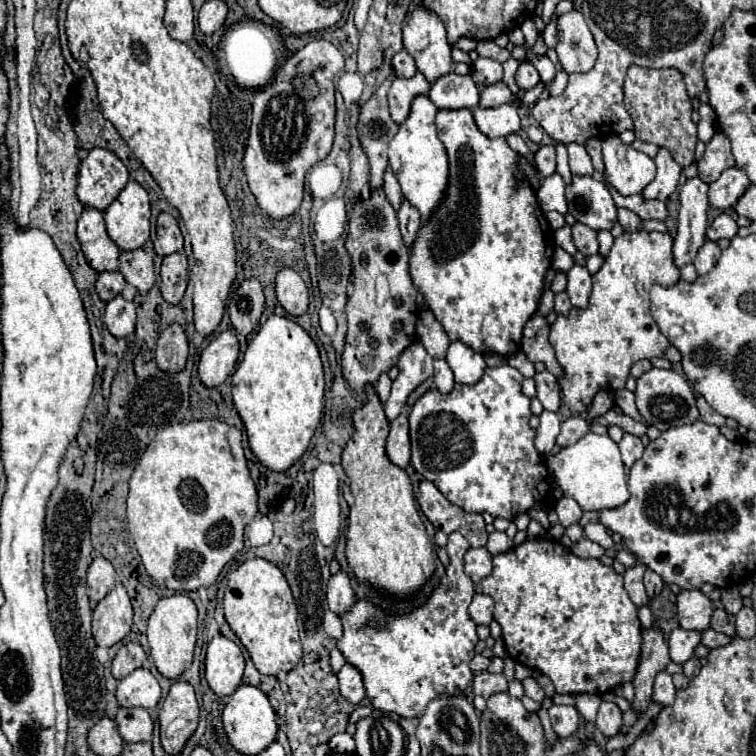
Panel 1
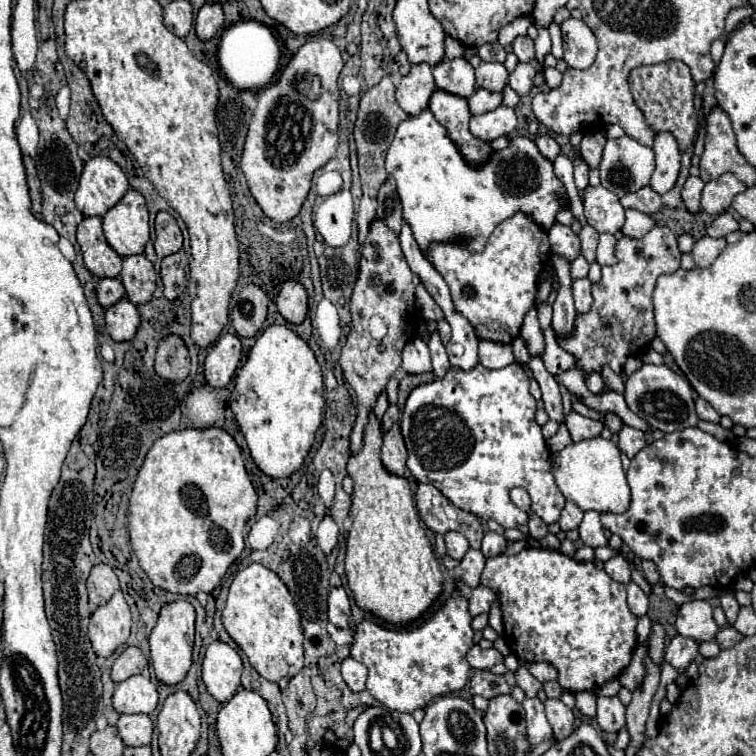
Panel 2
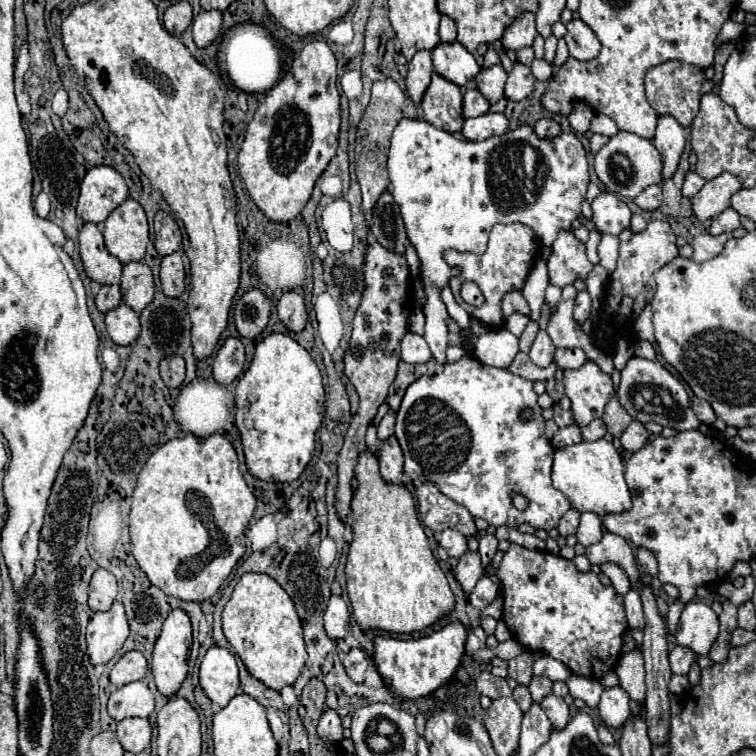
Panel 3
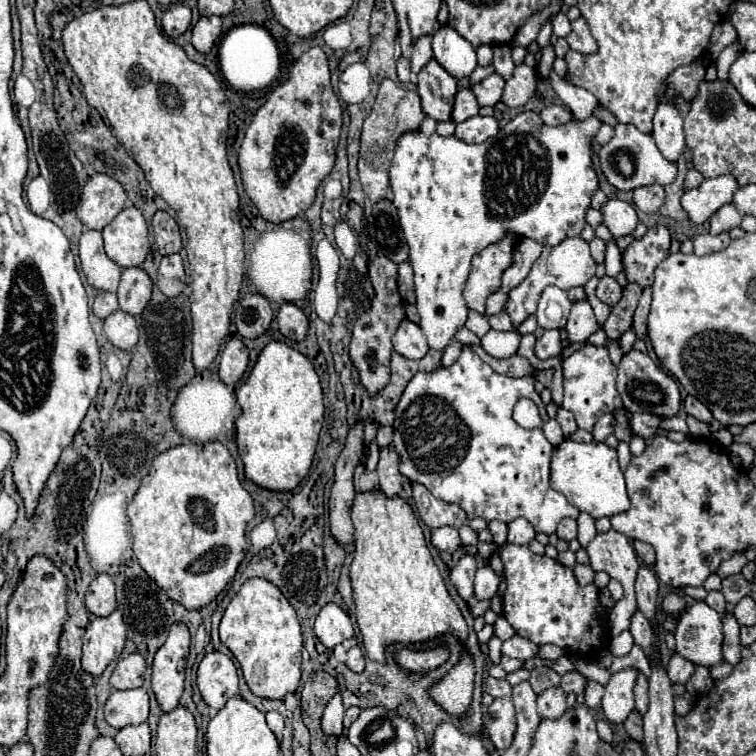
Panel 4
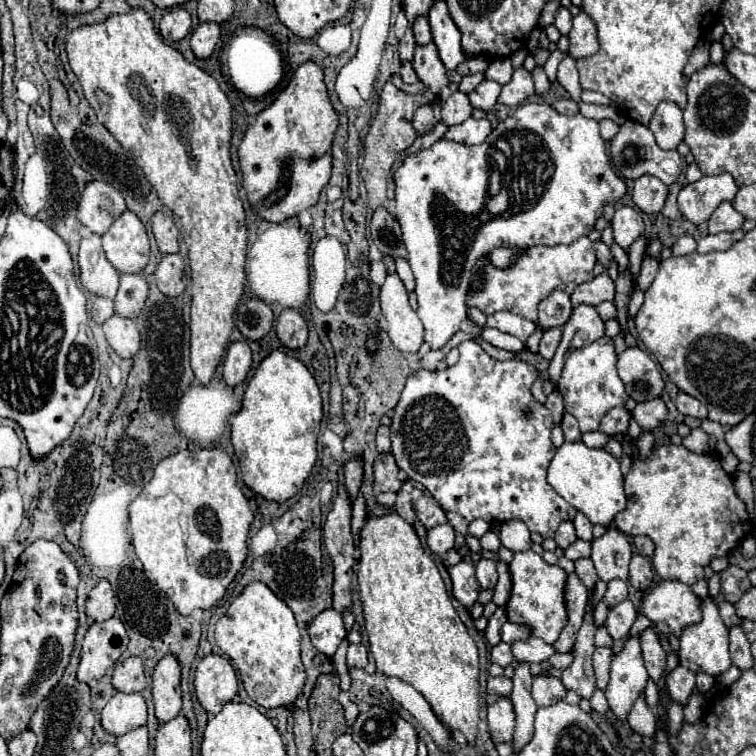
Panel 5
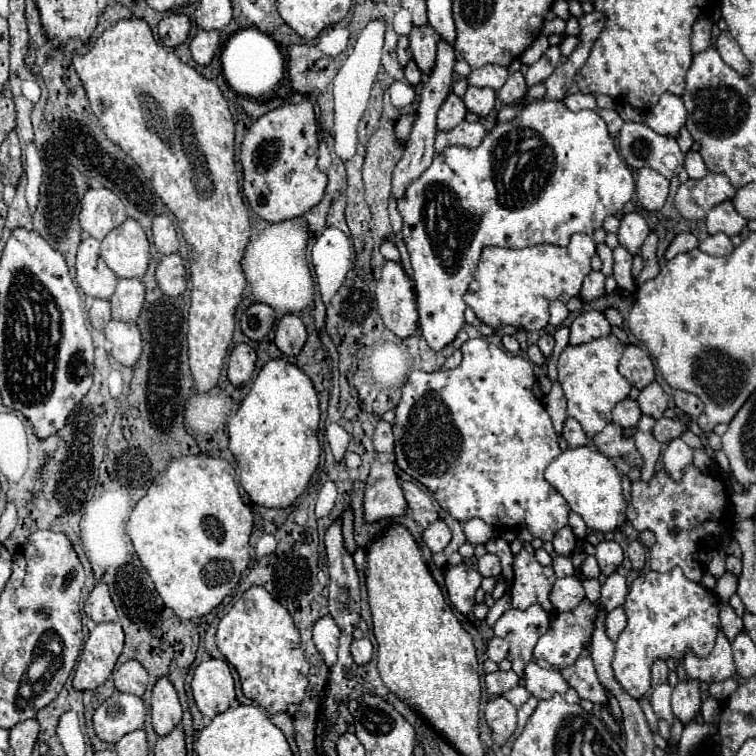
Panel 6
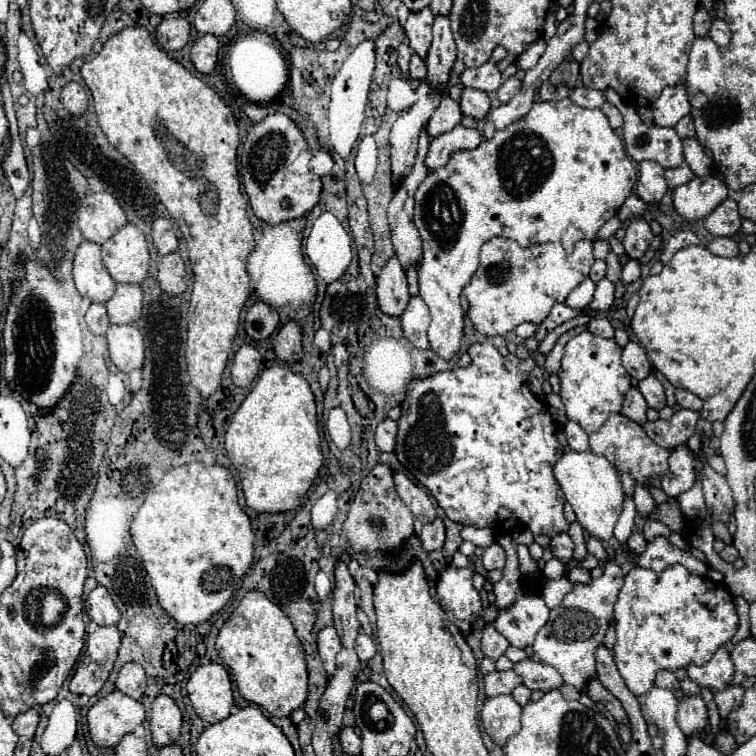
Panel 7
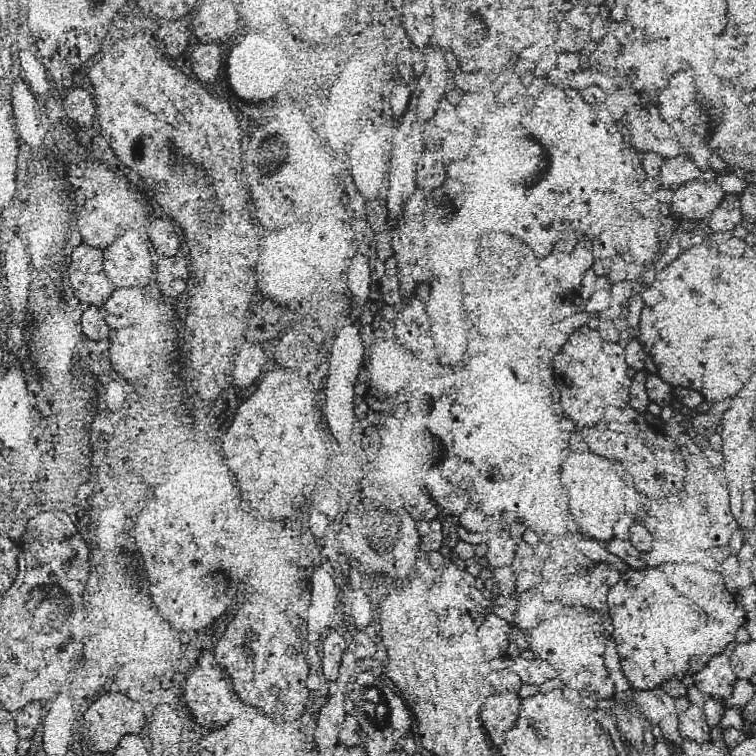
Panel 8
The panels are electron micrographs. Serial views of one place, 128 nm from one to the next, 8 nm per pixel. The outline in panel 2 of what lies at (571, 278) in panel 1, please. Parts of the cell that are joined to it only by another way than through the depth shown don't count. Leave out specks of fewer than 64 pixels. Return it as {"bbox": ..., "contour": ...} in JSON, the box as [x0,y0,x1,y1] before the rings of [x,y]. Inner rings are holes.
{"bbox":[572,280,592,314],"contour":[[[574,280],[572,290],[574,290],[574,302],[576,302],[576,312],[578,314],[586,314],[592,306],[592,294],[590,294],[590,280]]]}

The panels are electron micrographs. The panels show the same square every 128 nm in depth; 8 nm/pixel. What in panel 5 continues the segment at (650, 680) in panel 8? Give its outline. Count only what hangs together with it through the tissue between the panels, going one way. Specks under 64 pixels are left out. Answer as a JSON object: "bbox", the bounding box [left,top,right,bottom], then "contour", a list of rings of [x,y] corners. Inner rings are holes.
{"bbox":[606,580,702,720],"contour":[[[662,580],[644,592],[640,614],[652,622],[650,630],[658,638],[668,638],[670,634],[680,638],[686,626],[702,620],[700,604],[702,600],[690,586],[678,580]],[[634,634],[624,640],[622,650],[614,654],[610,666],[610,682],[606,688],[606,698],[612,712],[618,718],[626,720],[626,716],[632,710],[632,704],[636,702],[638,696],[642,696],[646,682],[648,672],[642,660],[640,634]]]}

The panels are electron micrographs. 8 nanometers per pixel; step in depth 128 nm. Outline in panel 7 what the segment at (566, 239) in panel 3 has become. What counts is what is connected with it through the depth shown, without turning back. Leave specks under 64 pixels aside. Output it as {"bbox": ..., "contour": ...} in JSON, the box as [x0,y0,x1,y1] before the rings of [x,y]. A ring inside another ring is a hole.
{"bbox":[464,238,594,336],"contour":[[[492,238],[480,248],[480,262],[490,262],[484,274],[474,274],[464,286],[470,302],[468,316],[476,330],[484,336],[506,336],[522,322],[541,324],[557,301],[555,293],[564,292],[564,302],[570,292],[588,276],[594,262],[592,242],[580,240],[572,254],[566,254],[562,244],[518,246],[508,238]]]}

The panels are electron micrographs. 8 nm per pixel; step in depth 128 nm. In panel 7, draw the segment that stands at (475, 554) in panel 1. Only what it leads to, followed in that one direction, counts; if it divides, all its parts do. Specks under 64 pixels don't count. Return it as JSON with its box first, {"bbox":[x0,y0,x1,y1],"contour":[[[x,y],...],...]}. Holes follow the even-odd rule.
{"bbox":[436,566,482,622],"contour":[[[448,566],[436,580],[436,598],[440,606],[454,618],[474,622],[482,614],[482,600],[472,586],[472,570]]]}

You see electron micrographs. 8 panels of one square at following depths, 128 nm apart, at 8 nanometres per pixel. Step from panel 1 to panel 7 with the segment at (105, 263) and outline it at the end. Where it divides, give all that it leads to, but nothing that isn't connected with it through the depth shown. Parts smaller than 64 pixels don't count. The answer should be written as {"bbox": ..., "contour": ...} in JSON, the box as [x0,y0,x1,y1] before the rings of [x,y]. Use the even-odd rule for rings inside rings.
{"bbox":[74,242,116,304],"contour":[[[82,242],[74,254],[74,284],[80,296],[88,298],[90,302],[104,304],[116,288],[116,282],[106,272],[102,264],[100,246],[94,242]]]}

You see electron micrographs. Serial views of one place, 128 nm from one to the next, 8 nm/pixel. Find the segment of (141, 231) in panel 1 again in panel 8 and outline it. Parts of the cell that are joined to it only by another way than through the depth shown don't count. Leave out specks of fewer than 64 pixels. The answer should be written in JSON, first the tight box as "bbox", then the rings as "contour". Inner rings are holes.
{"bbox":[104,228,152,286],"contour":[[[126,228],[104,250],[104,274],[114,286],[146,286],[152,274],[146,238]]]}

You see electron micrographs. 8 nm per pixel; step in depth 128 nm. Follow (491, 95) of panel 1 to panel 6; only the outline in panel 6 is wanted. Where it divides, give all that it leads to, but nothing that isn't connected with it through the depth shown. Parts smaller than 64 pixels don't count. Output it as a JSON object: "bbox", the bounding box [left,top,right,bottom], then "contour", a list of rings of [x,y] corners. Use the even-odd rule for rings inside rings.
{"bbox":[436,94,466,130],"contour":[[[448,94],[448,98],[444,100],[444,104],[438,110],[438,120],[436,126],[438,130],[452,130],[454,126],[458,126],[466,116],[466,106],[462,102],[462,98],[458,98],[456,94]]]}

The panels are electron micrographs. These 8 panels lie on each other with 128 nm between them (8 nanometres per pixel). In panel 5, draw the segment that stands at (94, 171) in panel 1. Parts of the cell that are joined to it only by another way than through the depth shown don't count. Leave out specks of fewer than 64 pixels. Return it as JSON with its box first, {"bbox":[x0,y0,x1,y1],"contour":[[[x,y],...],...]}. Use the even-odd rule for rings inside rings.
{"bbox":[78,182,126,236],"contour":[[[90,182],[78,204],[78,219],[88,230],[102,236],[112,222],[126,212],[124,196],[106,182]]]}

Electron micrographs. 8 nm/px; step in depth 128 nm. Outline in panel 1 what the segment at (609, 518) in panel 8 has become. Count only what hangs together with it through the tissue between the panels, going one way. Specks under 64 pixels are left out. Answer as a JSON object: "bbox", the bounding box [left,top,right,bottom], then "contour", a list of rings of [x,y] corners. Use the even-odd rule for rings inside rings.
{"bbox":[546,432,630,510],"contour":[[[588,432],[574,446],[566,446],[558,454],[548,456],[546,466],[548,466],[550,476],[562,490],[562,494],[564,496],[570,494],[582,506],[582,510],[618,508],[630,498],[628,486],[626,486],[624,464],[620,460],[620,450],[618,450],[618,444],[610,436]]]}

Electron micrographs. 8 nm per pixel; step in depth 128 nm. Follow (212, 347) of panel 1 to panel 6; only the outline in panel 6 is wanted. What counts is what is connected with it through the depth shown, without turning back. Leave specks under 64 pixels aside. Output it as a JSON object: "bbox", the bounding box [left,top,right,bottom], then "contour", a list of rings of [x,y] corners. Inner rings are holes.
{"bbox":[228,344,256,386],"contour":[[[238,344],[232,352],[230,352],[230,360],[228,360],[228,380],[234,386],[242,386],[246,384],[256,368],[256,352],[252,346],[248,344]]]}

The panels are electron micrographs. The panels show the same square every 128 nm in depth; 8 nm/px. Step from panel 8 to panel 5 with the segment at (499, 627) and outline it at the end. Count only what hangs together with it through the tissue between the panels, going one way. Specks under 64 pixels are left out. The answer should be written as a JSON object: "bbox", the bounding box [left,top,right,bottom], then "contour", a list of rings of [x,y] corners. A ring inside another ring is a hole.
{"bbox":[490,642,514,668],"contour":[[[506,642],[496,644],[496,646],[490,650],[490,660],[492,660],[494,664],[500,664],[502,668],[508,666],[508,664],[514,660],[512,650],[510,650],[510,644],[506,644]]]}

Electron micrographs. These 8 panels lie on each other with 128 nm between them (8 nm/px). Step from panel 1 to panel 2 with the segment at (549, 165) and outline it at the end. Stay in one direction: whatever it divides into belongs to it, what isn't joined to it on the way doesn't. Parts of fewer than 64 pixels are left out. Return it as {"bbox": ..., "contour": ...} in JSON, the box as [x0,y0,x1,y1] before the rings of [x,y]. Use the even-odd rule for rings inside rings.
{"bbox":[536,134,560,160],"contour":[[[538,134],[536,136],[536,146],[540,148],[540,152],[548,158],[548,160],[554,160],[558,154],[560,154],[560,146],[556,144],[556,140],[548,134]]]}

